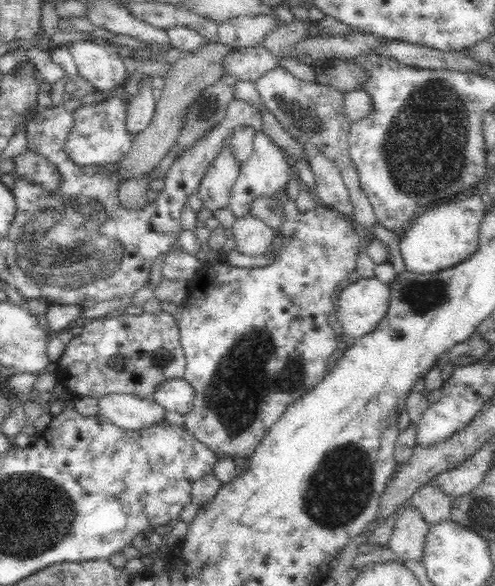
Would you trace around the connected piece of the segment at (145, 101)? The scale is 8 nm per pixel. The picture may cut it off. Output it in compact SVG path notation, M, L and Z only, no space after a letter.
M143 75L143 77L140 78L139 84L138 94L131 103L127 104L125 120L129 132L136 135L150 124L155 112L153 77Z

